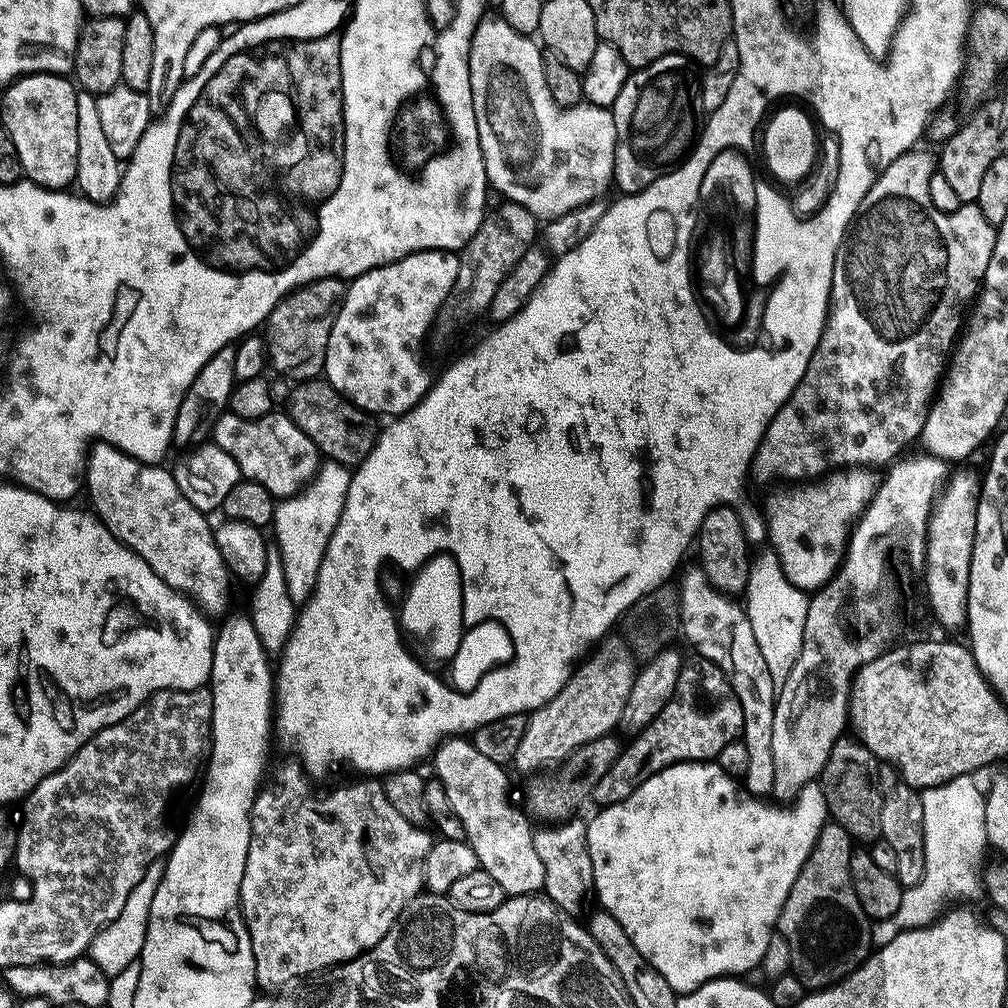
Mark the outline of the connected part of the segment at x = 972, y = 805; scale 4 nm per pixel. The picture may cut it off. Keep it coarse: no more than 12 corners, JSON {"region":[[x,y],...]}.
{"region":[[971,776],[921,791],[924,868],[880,947],[982,892],[985,793]]}

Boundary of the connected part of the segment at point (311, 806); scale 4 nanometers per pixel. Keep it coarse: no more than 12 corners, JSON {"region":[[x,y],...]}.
{"region":[[379,779],[252,802],[256,978],[370,951],[424,888],[427,827]]}

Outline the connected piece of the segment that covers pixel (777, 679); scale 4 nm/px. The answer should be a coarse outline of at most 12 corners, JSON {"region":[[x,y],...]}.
{"region":[[776,552],[751,563],[744,607],[779,686],[801,653],[810,598]]}

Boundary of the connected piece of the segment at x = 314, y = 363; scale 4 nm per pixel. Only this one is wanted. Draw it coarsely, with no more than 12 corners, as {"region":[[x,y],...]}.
{"region":[[311,280],[266,321],[271,367],[303,382],[324,370],[348,284]]}

